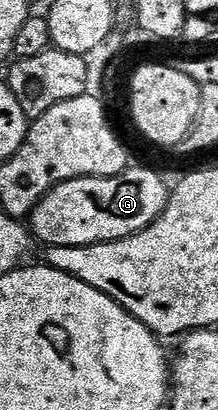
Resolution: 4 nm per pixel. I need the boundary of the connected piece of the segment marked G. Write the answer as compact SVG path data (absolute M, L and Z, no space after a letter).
M131 165L112 177L69 179L56 185L28 216L33 238L46 247L107 243L143 231L165 209L171 188L150 167Z

